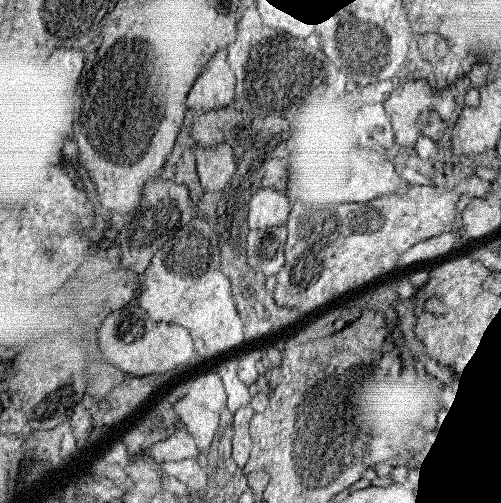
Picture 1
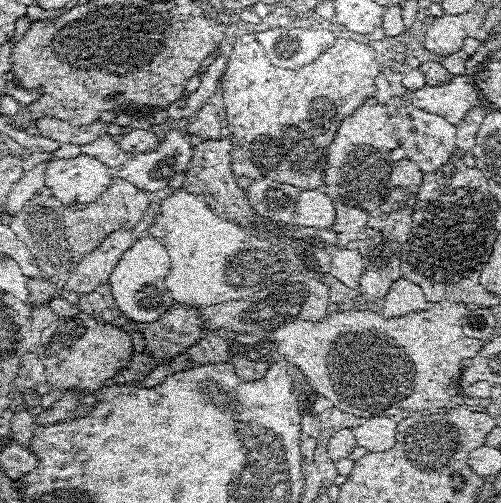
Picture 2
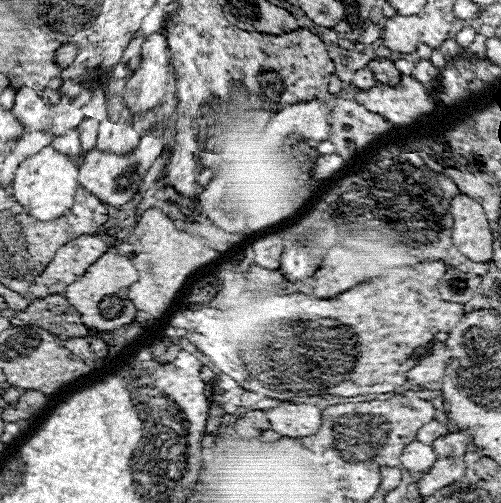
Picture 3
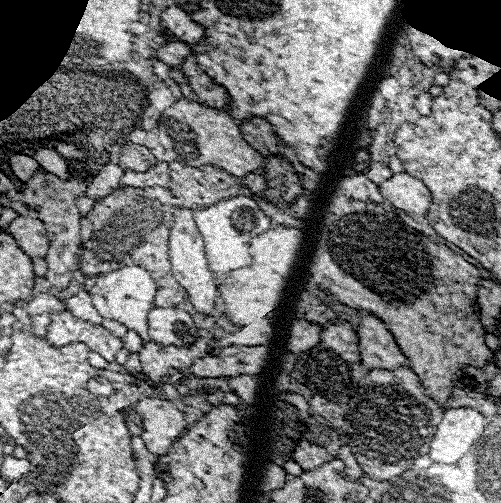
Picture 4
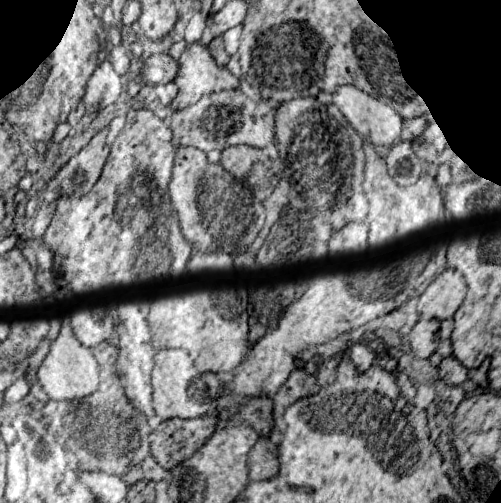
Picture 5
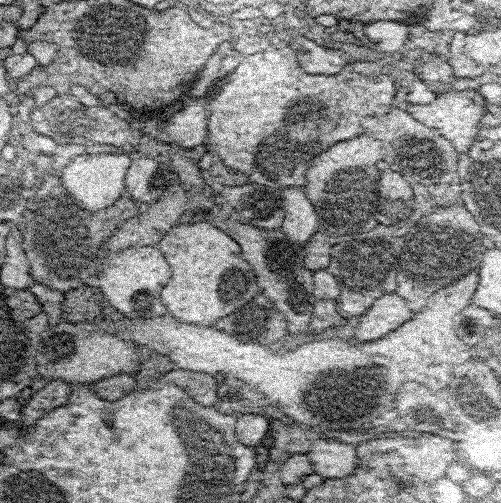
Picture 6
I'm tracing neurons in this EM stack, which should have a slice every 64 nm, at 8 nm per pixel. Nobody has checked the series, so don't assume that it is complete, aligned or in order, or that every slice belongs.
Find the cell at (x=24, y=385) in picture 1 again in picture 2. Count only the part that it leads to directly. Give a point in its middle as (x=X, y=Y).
(x=79, y=352)

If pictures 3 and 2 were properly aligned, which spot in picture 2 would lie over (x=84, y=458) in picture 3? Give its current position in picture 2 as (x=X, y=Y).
(x=168, y=485)

